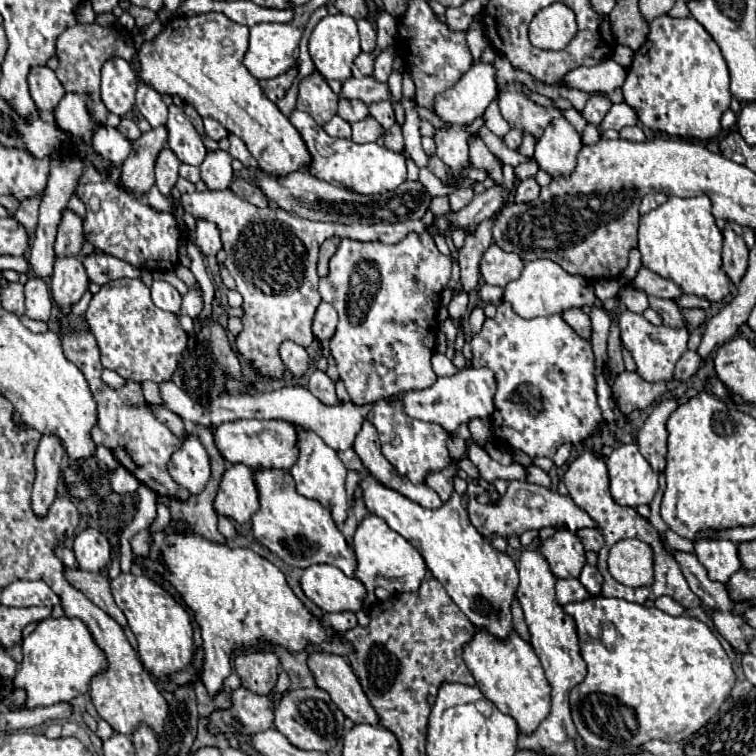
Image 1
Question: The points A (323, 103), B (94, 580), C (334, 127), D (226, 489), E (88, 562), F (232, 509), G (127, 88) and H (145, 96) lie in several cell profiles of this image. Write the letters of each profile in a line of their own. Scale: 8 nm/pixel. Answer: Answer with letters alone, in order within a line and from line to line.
A
B
C
D F
E
G
H

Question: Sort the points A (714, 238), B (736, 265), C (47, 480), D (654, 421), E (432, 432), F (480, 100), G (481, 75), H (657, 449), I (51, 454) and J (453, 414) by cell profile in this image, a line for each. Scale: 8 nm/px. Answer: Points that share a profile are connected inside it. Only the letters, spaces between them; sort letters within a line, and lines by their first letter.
A
B
C I
D H
E
F G
J

